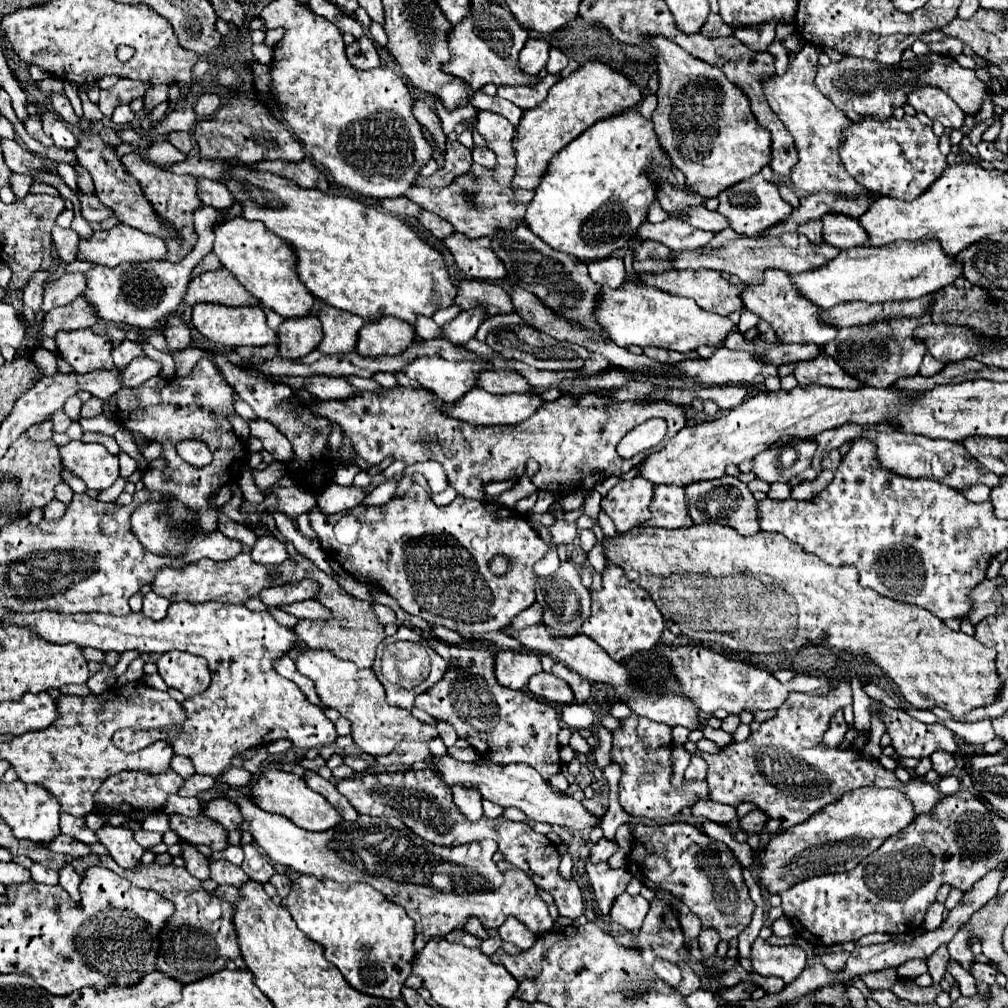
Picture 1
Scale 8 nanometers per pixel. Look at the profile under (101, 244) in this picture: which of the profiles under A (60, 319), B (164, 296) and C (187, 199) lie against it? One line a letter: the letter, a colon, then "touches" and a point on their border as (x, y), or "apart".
A: apart
B: touches (130, 264)
C: touches (167, 250)

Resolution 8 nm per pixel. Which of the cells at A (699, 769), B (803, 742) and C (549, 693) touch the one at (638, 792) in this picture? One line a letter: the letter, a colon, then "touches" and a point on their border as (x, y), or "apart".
A: touches (694, 781)
B: touches (707, 788)
C: apart

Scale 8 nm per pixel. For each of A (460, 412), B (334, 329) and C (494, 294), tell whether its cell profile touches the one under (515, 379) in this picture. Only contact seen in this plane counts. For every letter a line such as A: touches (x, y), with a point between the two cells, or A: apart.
A: touches (503, 394)
B: apart
C: apart

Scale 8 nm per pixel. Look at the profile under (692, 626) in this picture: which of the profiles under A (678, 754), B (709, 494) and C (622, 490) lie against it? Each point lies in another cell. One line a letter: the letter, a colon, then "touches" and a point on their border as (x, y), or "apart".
A: apart
B: touches (728, 526)
C: touches (630, 529)

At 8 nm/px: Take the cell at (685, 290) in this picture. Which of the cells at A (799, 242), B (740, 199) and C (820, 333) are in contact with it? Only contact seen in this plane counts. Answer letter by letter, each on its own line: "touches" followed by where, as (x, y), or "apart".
A: touches (698, 268)
B: apart
C: touches (742, 297)

